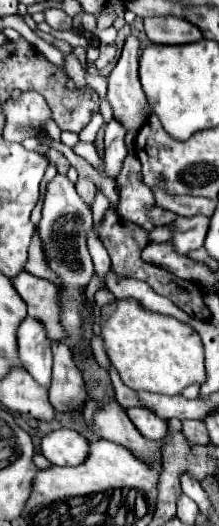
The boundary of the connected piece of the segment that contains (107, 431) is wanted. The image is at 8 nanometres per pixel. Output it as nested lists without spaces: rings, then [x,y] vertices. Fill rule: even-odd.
[[[115,399],[105,403],[101,407],[101,411],[97,411],[97,415],[95,415],[95,429],[101,435],[101,439],[113,441],[117,445],[123,445],[137,459],[141,459],[145,465],[155,467],[155,465],[161,463],[159,461],[161,459],[159,449],[163,449],[163,445],[167,443],[167,437],[161,439],[161,441],[145,439],[135,429],[131,419],[125,415],[125,409],[121,409],[121,405]]]

